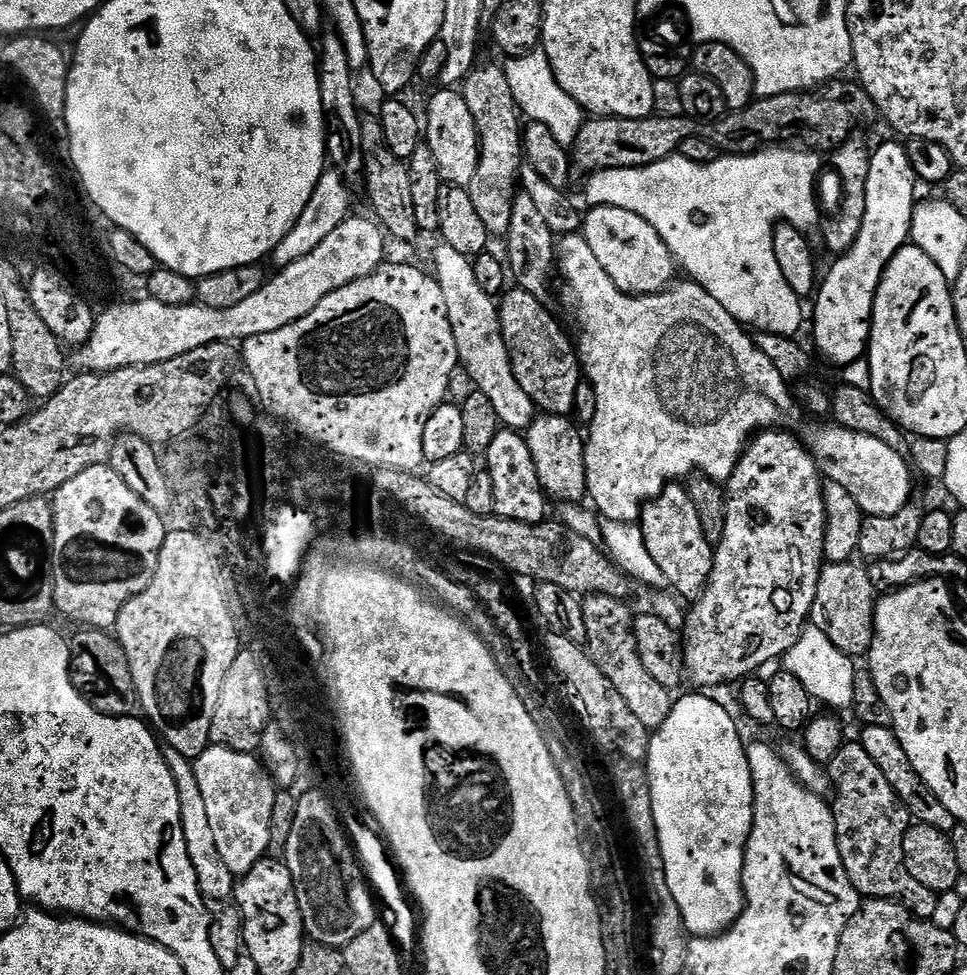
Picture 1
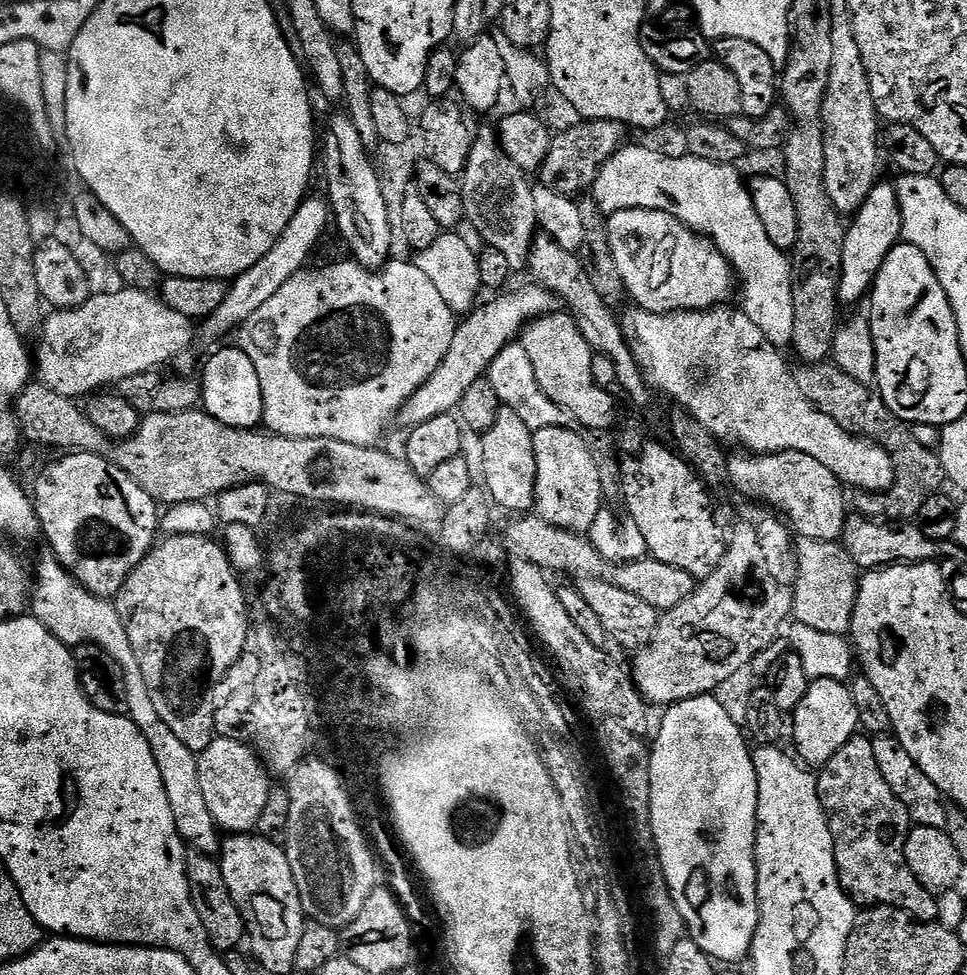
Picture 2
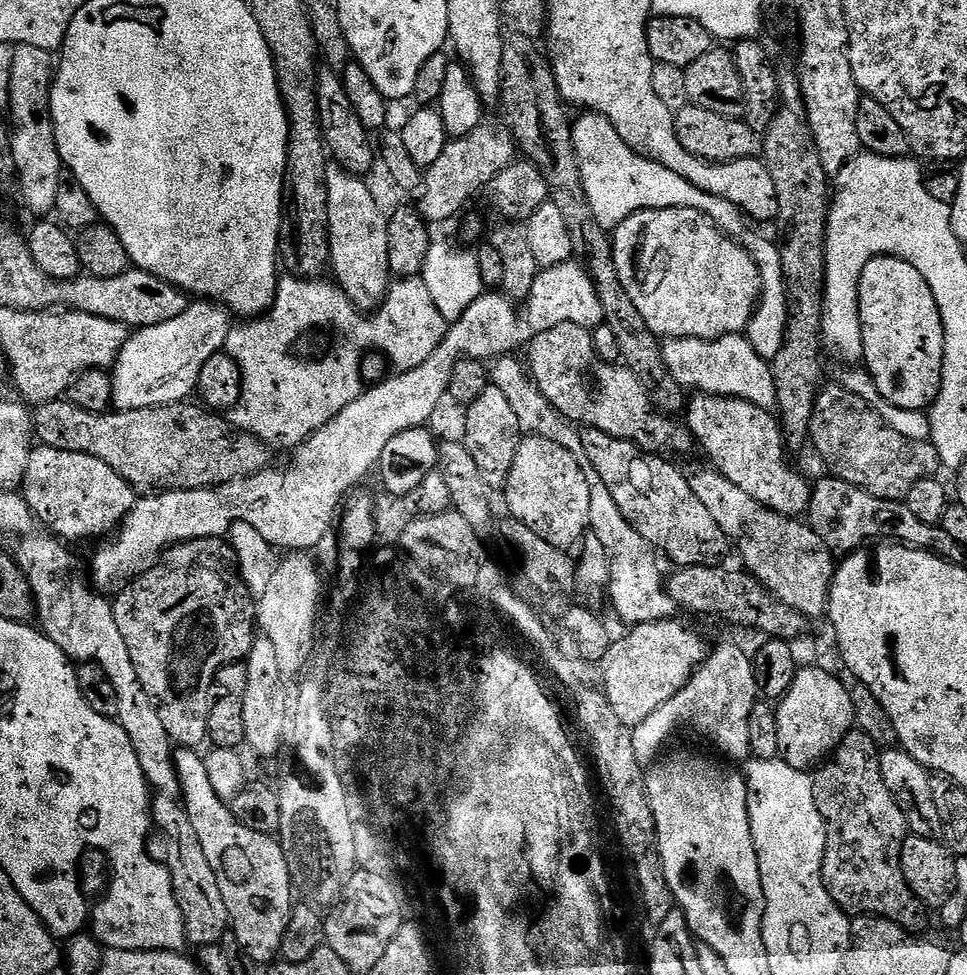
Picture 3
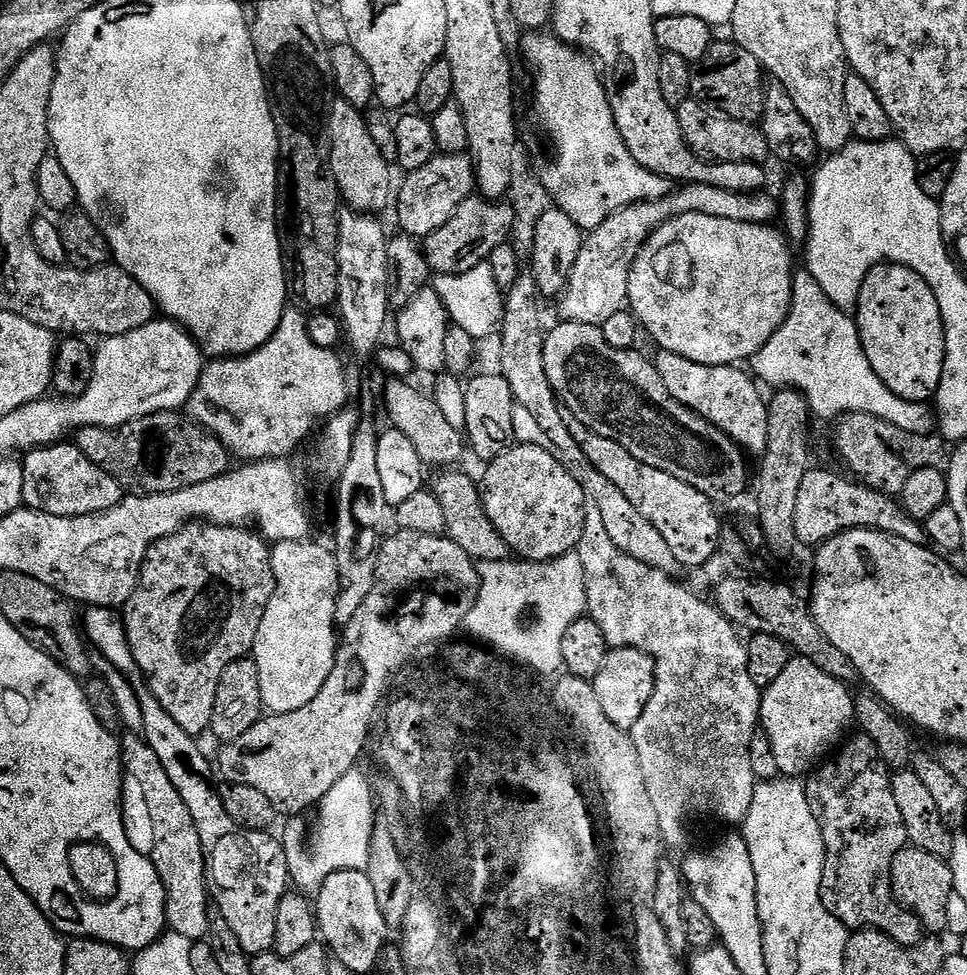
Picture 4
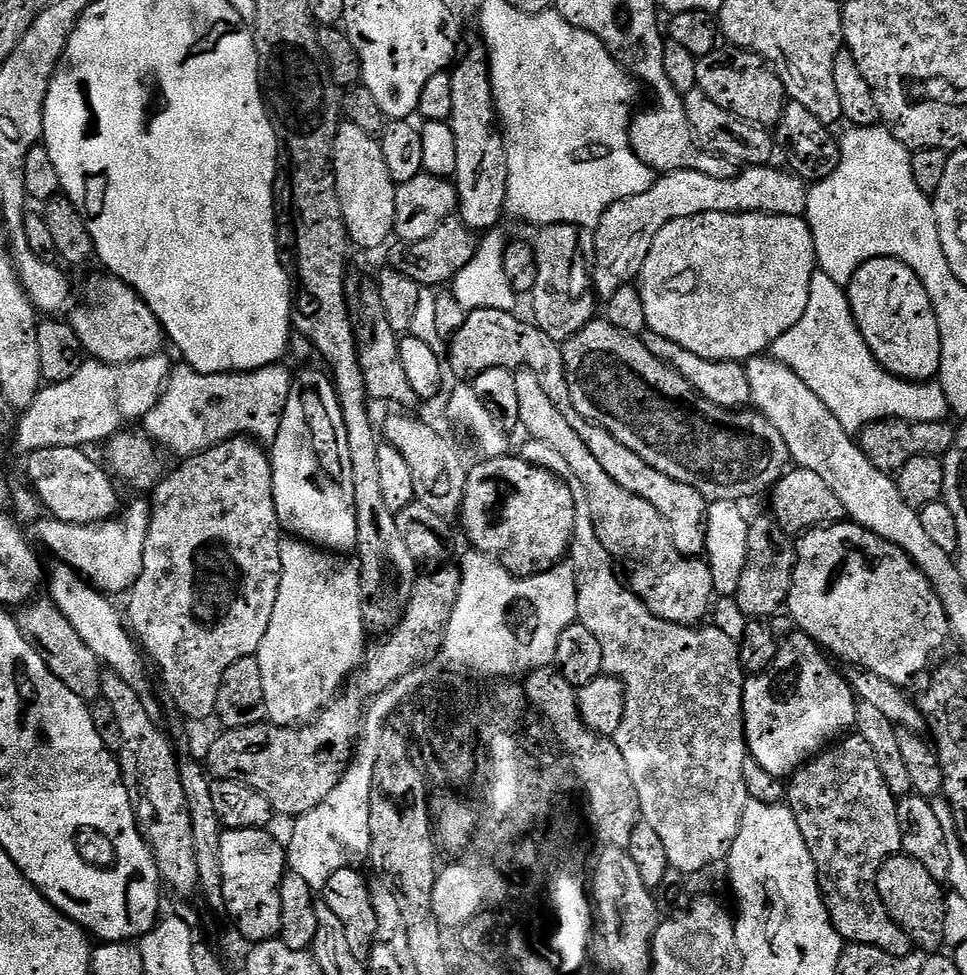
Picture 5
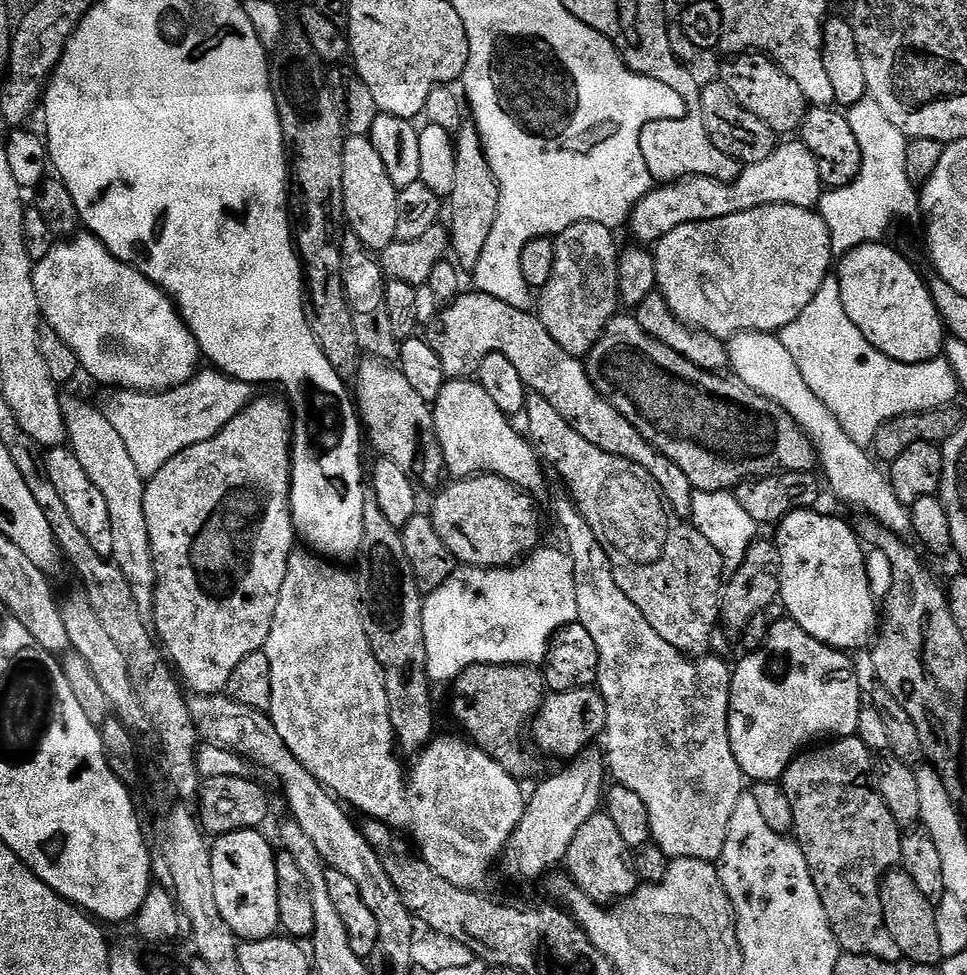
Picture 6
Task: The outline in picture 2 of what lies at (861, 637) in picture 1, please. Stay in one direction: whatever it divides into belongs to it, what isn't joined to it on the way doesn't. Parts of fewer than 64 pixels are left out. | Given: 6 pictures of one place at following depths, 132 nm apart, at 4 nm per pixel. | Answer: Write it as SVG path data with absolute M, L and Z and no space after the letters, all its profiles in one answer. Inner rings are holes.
M797 539L794 544L794 560L800 569L796 576L800 581L796 588L791 589L792 593L792 616L795 623L811 626L813 630L822 630L822 634L834 634L844 636L852 627L852 610L856 601L856 590L858 587L857 577L852 577L852 568L849 557L842 551L841 545L826 540L803 540Z

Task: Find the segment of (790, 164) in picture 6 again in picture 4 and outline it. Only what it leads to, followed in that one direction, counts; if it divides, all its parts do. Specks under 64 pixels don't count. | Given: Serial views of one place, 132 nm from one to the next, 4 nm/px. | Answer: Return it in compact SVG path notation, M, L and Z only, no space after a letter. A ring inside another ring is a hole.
M685 183L669 191L660 200L642 200L612 212L593 232L587 233L580 245L580 253L574 262L574 270L559 297L560 312L565 321L576 320L579 324L603 326L610 314L625 311L628 304L630 270L642 250L642 246L652 237L652 232L675 216L697 212L710 214L714 218L749 220L752 224L766 224L778 216L778 204L765 194L736 192L734 189L710 184Z

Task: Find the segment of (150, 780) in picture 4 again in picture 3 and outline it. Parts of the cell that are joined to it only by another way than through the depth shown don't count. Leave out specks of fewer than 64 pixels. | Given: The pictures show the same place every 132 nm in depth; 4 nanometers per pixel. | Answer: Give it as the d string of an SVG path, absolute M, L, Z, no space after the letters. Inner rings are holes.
M176 798L153 799L152 822L156 833L151 837L148 854L168 869L174 898L178 898L178 910L182 910L189 945L220 944L223 936L227 937L230 932L226 902L222 902L218 878L214 878L214 870L210 870L206 862L202 842L198 842L198 834L194 834L194 826L190 826L183 803Z

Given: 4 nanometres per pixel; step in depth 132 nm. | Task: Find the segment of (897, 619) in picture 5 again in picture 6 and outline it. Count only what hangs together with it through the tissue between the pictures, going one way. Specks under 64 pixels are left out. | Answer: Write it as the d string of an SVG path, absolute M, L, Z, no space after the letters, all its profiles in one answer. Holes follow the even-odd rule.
M798 508L780 521L775 532L774 543L780 549L778 600L790 619L810 638L841 652L852 654L855 648L871 645L881 627L882 612L876 609L864 561L866 548L855 527L836 516L823 516L820 510Z

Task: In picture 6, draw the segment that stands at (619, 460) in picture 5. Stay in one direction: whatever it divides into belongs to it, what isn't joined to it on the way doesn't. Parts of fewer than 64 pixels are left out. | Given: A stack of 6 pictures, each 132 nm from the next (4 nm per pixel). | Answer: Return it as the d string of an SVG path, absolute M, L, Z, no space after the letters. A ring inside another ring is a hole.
M475 290L461 291L451 304L441 307L438 312L438 322L433 323L428 331L437 336L434 342L445 377L448 380L473 379L479 373L485 358L490 354L500 352L506 358L510 358L510 362L514 362L514 366L529 393L546 398L546 402L550 402L550 406L554 406L554 410L558 410L560 417L574 430L578 430L578 434L582 434L582 438L586 438L586 442L598 446L598 450L602 450L606 454L614 454L618 458L629 460L636 465L637 469L660 489L668 507L677 516L691 517L694 489L690 478L686 478L686 474L682 474L682 470L678 470L678 466L674 466L674 462L670 462L670 458L661 456L655 446L646 442L642 438L642 434L638 434L638 430L634 430L634 426L630 426L630 422L626 422L626 418L622 418L622 414L618 414L618 410L614 410L608 402L600 397L598 390L588 377L585 361L562 350L562 346L558 346L558 342L554 342L554 338L550 338L546 326L542 326L539 315L532 313L531 316L530 313L523 312L522 309L523 307L507 304L490 294Z

